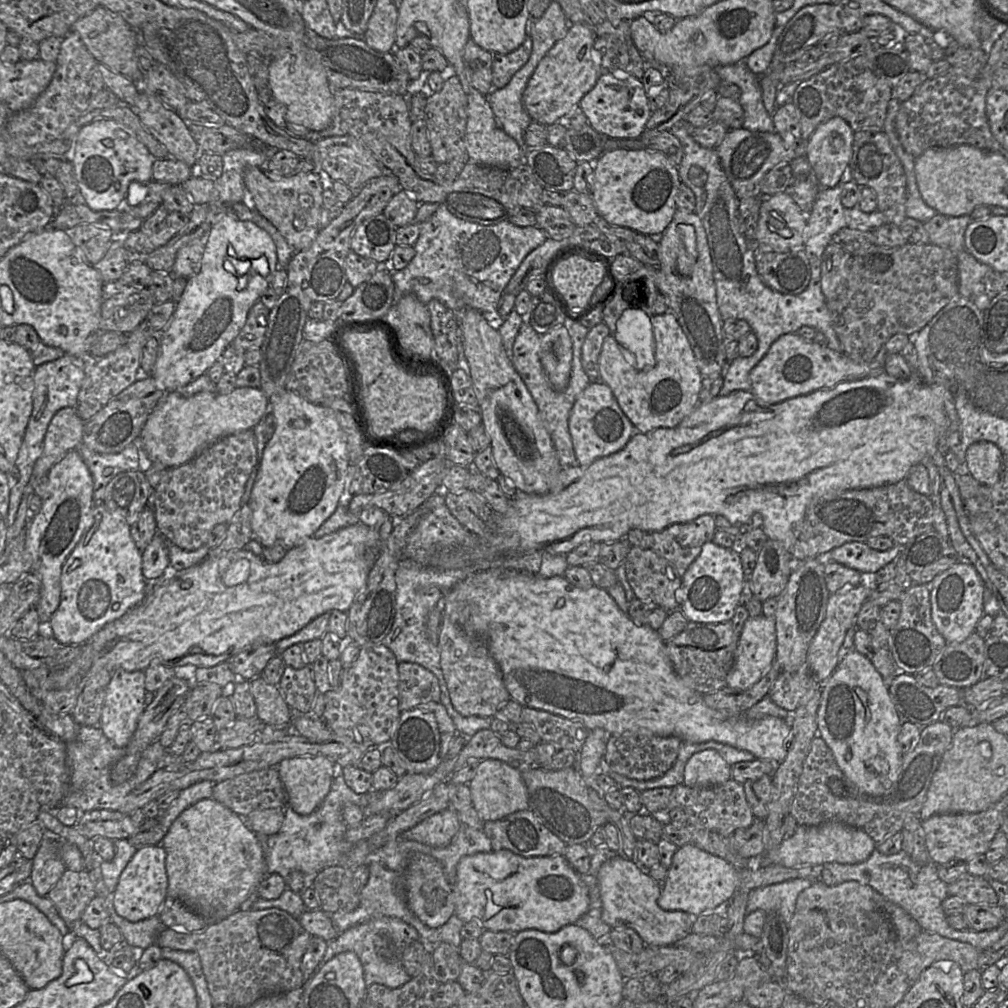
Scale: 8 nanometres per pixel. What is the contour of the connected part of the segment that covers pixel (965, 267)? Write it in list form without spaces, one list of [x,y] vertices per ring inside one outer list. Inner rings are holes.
[[[962,250],[956,253],[959,275],[959,295],[974,298],[975,286],[985,277],[993,279],[993,269],[978,261],[970,252]]]

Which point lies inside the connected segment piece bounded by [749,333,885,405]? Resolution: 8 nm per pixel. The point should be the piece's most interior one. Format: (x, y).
(792, 366)

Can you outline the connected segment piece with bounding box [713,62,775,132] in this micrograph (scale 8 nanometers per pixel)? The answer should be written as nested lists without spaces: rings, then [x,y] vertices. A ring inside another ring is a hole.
[[[745,62],[720,65],[713,69],[723,83],[732,83],[740,88],[738,102],[744,110],[742,127],[750,131],[775,132],[772,115],[767,112],[762,100],[761,75],[752,72]]]

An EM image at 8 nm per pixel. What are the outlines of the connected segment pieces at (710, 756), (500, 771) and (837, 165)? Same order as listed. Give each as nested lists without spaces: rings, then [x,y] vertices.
[[[706,749],[694,753],[684,769],[686,786],[713,786],[731,779],[731,766],[715,749]]]
[[[485,759],[479,763],[474,778],[469,782],[472,805],[480,819],[500,820],[514,812],[528,810],[528,793],[521,772],[513,765],[496,759]]]
[[[840,117],[820,124],[807,142],[804,155],[821,188],[832,188],[847,176],[854,131]]]

